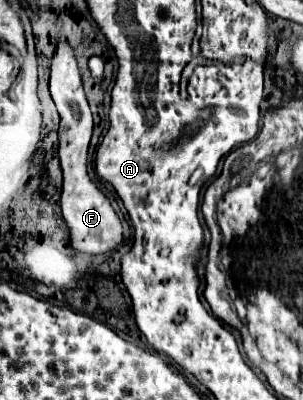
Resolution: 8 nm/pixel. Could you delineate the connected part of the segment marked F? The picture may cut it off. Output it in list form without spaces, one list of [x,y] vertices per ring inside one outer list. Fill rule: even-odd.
[[[67,41],[57,43],[57,49],[51,61],[49,91],[61,115],[59,149],[57,149],[57,155],[61,159],[61,169],[63,169],[61,209],[71,231],[71,247],[81,253],[91,253],[91,255],[111,251],[121,245],[123,227],[109,199],[99,191],[95,181],[89,177],[89,145],[91,145],[91,135],[93,135],[93,117],[91,117],[89,103],[83,93],[83,81],[81,81],[81,71],[77,65],[75,51]]]

